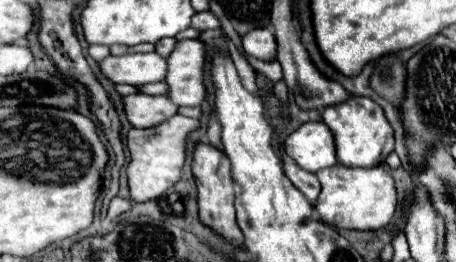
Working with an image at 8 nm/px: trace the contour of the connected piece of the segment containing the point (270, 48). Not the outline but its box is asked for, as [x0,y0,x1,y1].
[242,28,276,62]

